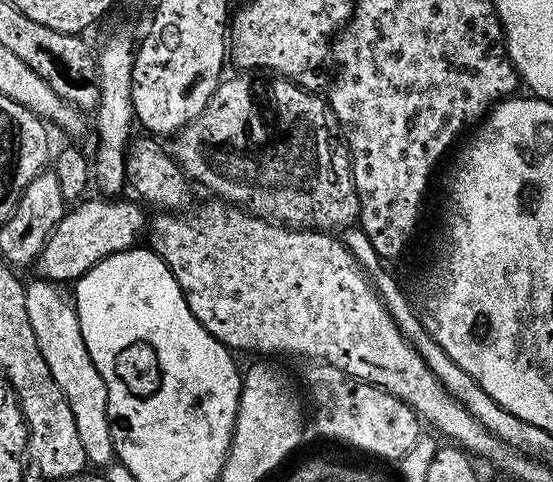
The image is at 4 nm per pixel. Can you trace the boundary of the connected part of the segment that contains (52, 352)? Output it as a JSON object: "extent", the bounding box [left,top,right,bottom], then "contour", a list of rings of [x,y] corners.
{"extent":[29,283,113,465],"contour":[[[38,283],[29,288],[33,334],[37,334],[41,354],[49,366],[52,378],[63,391],[64,398],[73,410],[73,418],[77,422],[77,434],[87,452],[88,461],[92,465],[107,464],[113,460],[111,423],[107,413],[109,406],[107,383],[89,354],[89,346],[85,346],[85,338],[81,334],[81,322],[79,315],[75,313],[74,303],[68,297],[67,300],[63,297],[64,289],[58,283]]]}

